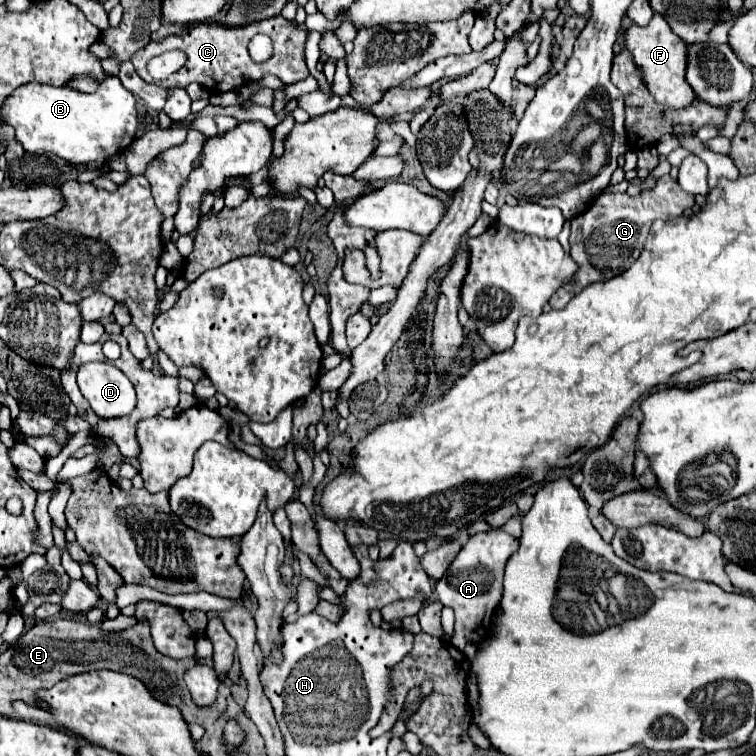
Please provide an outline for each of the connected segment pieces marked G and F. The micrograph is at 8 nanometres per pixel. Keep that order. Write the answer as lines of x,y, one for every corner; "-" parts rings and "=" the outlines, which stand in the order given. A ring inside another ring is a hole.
663,175
661,179
657,179
653,189
641,191
635,197
629,197
627,193
599,195
585,213
577,215
571,221
571,257
579,265
579,269
573,275
571,287
561,289
551,297
551,307
561,309
567,305
571,297
581,293
587,285
621,275
639,257
653,221
679,217
687,207
693,207
693,203
695,199
689,193
685,193
679,187
679,183
673,181
669,175
=
653,15
653,19
649,21
649,25
645,27
637,27
635,23
623,33
625,39
625,47
631,51
635,63
643,69
643,77
645,83
649,87
649,91
653,93
653,97
657,99
657,103
665,103
667,107
685,107
695,99
693,89
689,87
689,83
685,81
685,43
681,43
681,39
677,39
677,35
673,35
673,31
669,31
669,25
665,23
665,19
661,19
661,15

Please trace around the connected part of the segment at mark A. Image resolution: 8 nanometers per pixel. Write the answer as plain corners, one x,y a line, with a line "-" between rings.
477,533
467,541
467,545
463,545
447,573
435,583
439,601
455,611
455,633
451,637
451,643
459,651
463,651
467,643
481,641
479,633
485,635
485,627
491,627
493,613
503,593
503,569
509,557
517,551
517,547
519,541
507,533

